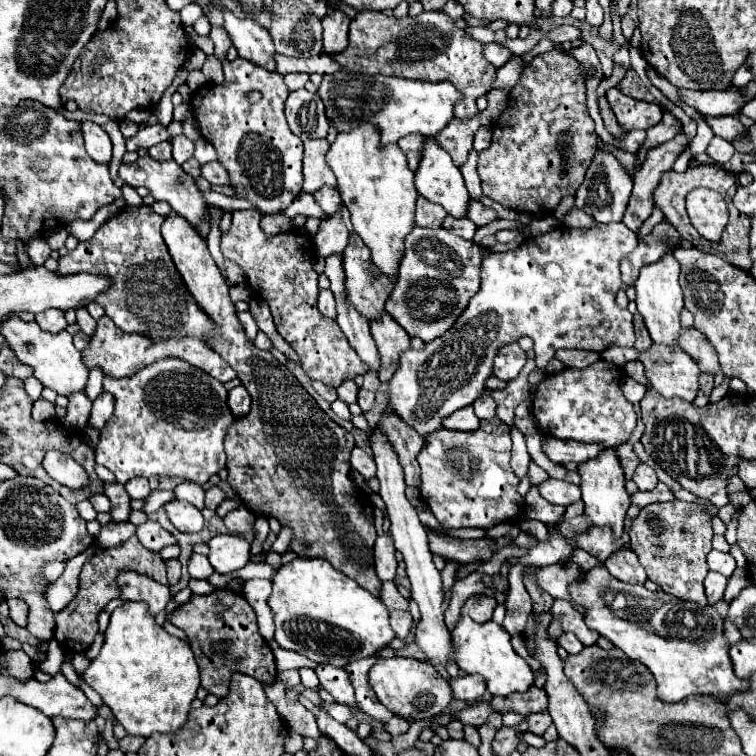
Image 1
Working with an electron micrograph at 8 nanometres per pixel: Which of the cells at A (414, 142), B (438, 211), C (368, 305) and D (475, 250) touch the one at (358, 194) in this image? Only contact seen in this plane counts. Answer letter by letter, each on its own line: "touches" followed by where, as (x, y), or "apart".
A: touches (405, 156)
B: touches (415, 210)
C: touches (371, 257)
D: touches (403, 250)

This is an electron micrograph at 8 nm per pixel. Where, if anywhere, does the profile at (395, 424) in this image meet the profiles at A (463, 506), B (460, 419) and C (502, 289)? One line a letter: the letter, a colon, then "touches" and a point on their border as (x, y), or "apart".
A: touches (418, 462)
B: apart
C: touches (406, 422)

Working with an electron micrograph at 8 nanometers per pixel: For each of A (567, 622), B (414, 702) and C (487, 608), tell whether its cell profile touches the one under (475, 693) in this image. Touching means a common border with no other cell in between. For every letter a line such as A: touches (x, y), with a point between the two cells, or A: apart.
A: apart
B: touches (451, 689)
C: apart

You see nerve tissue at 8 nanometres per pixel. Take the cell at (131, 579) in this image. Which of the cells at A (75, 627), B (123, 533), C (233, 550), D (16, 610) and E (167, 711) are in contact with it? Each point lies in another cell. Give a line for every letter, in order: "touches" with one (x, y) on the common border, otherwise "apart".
A: touches (139, 574)
B: apart
C: apart
D: apart
E: touches (146, 605)

